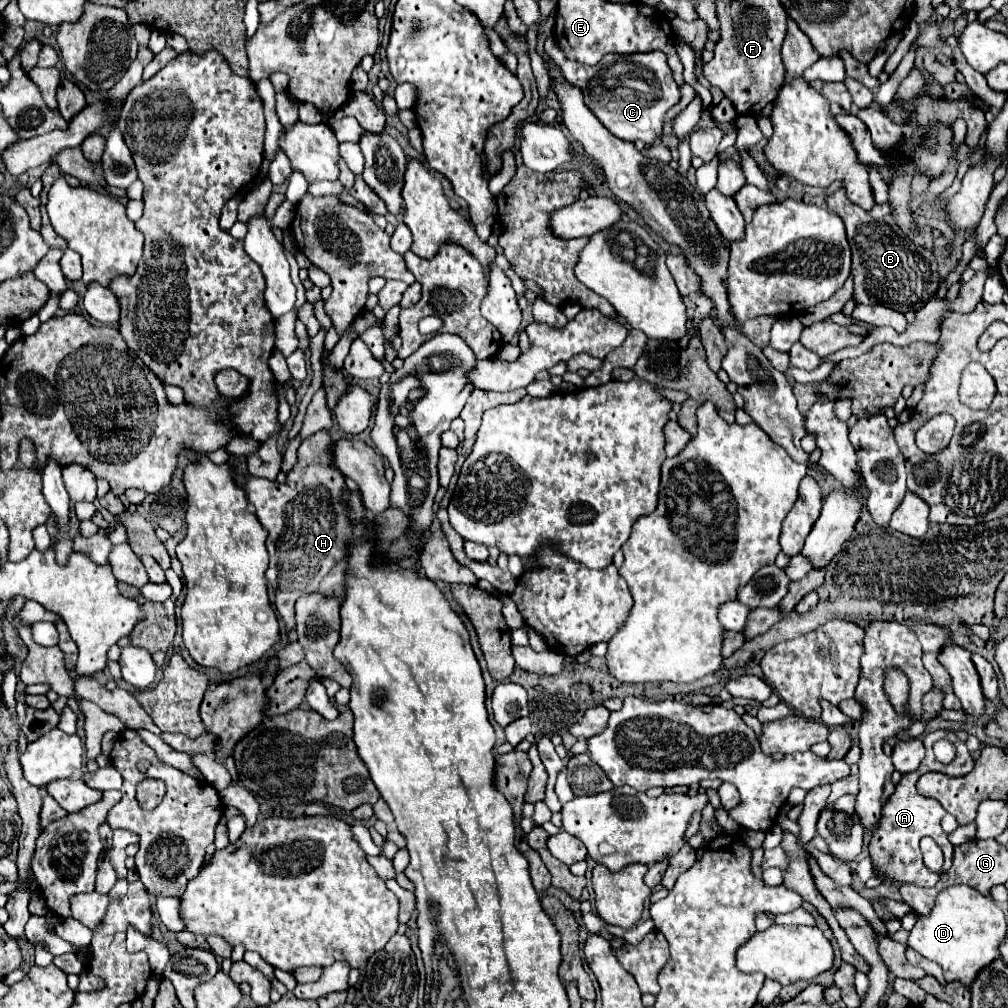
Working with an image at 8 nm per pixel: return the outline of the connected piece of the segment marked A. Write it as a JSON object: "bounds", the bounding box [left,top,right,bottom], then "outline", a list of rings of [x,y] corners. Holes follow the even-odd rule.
{"bounds":[870,730,974,886],"outline":[[[936,730],[936,732],[930,732],[924,736],[924,746],[926,746],[926,756],[924,760],[920,762],[920,766],[914,770],[914,772],[908,772],[908,774],[902,774],[900,782],[896,784],[896,792],[886,800],[884,804],[884,810],[882,810],[882,820],[876,828],[876,832],[872,834],[872,840],[870,840],[870,856],[872,856],[872,862],[874,862],[874,872],[876,874],[884,874],[888,878],[892,878],[898,886],[900,884],[918,884],[918,886],[934,886],[938,880],[940,880],[940,874],[928,870],[922,862],[922,854],[920,854],[920,848],[918,848],[918,842],[922,836],[930,836],[936,840],[936,844],[942,848],[944,852],[944,866],[942,866],[942,872],[946,872],[950,866],[952,866],[952,850],[954,846],[950,844],[948,840],[948,834],[942,830],[940,826],[940,820],[944,818],[946,810],[942,808],[942,804],[934,798],[928,798],[928,796],[922,796],[918,790],[916,790],[916,782],[922,774],[926,772],[942,772],[946,776],[966,776],[972,768],[974,768],[974,758],[970,756],[966,744],[954,734],[954,730]],[[940,738],[948,738],[956,748],[958,748],[958,756],[952,764],[940,764],[934,756],[932,756],[932,744]]]}

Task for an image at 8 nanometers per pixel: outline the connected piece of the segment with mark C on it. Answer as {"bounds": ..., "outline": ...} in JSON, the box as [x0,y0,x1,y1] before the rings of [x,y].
{"bounds":[544,36,680,144],"outline":[[[554,36],[546,40],[544,50],[562,68],[566,80],[574,86],[580,86],[586,106],[614,136],[628,142],[642,140],[644,144],[652,144],[662,136],[666,112],[680,102],[680,88],[674,84],[664,52],[654,50],[644,54],[606,54],[596,66],[586,66],[566,58]]]}

